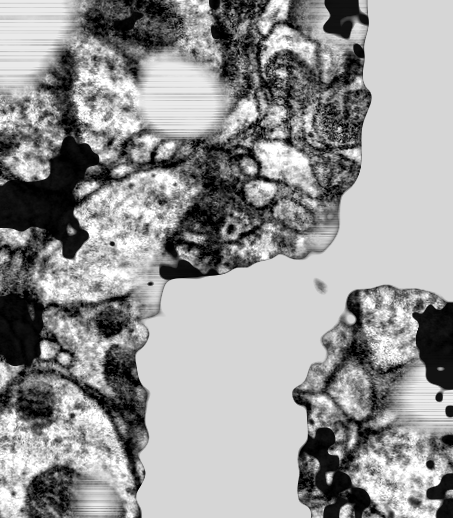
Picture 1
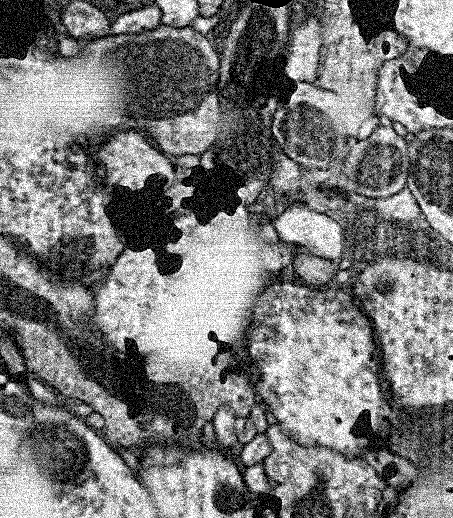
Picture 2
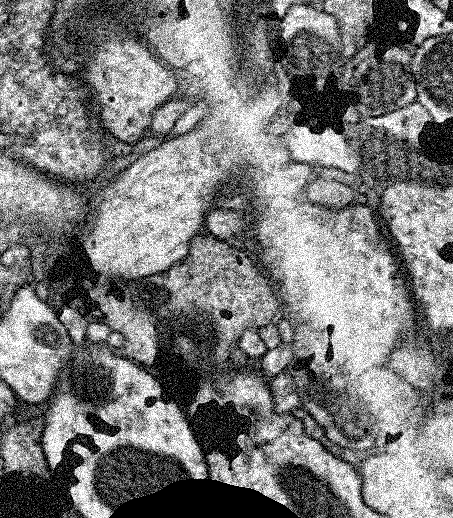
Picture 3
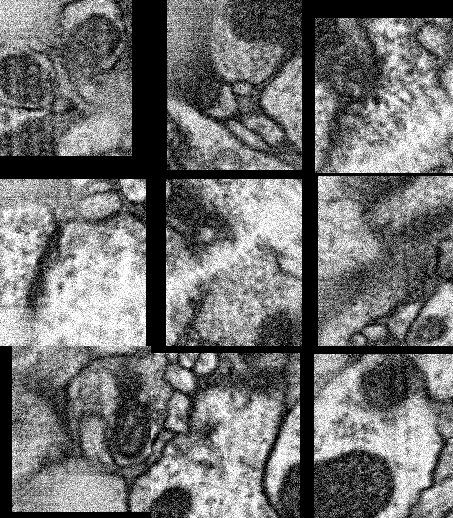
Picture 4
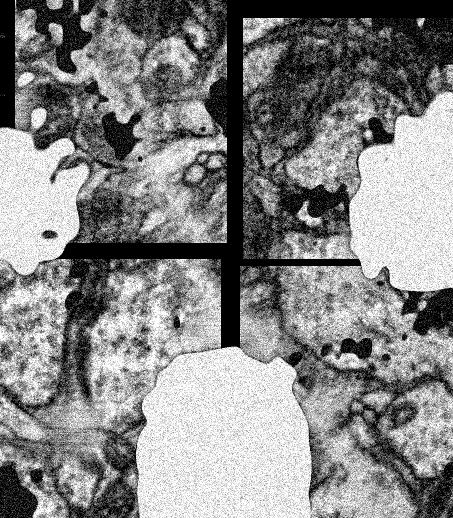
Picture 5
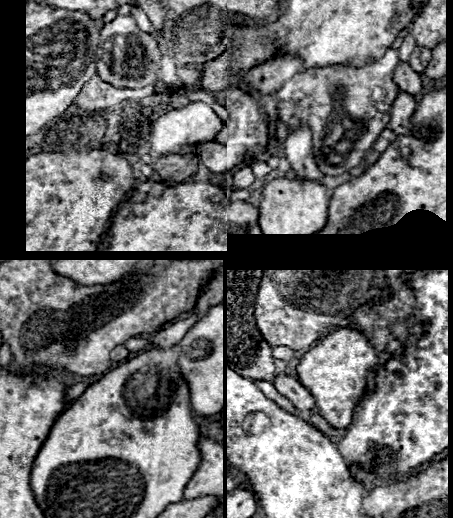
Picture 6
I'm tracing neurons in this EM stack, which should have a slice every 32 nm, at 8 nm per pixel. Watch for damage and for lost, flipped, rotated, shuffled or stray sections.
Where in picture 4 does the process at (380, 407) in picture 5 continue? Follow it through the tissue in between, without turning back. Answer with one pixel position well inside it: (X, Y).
(375, 333)

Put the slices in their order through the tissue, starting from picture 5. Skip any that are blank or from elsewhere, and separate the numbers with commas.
5, 1, 3, 4, 6, 2

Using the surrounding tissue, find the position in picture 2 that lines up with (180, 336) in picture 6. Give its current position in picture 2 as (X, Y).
(37, 396)

